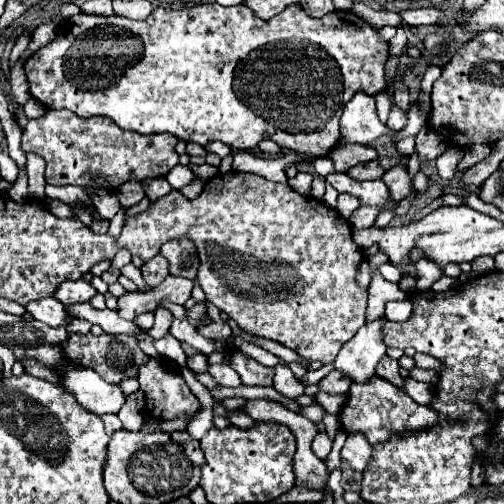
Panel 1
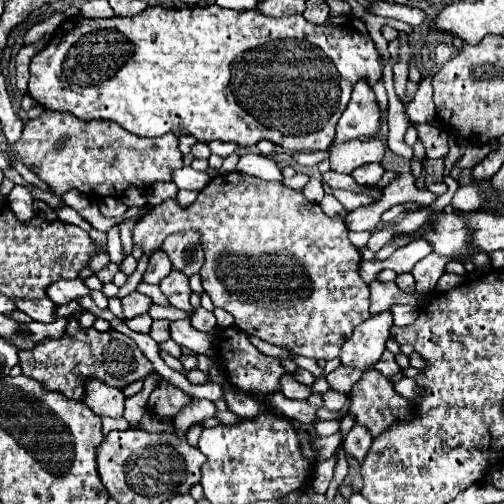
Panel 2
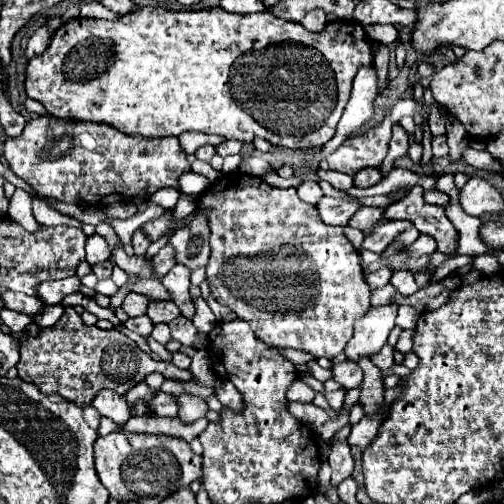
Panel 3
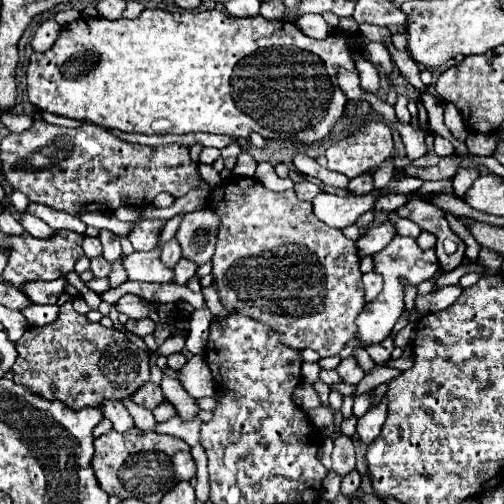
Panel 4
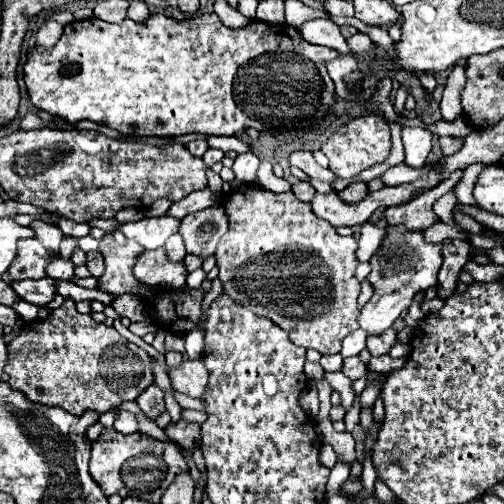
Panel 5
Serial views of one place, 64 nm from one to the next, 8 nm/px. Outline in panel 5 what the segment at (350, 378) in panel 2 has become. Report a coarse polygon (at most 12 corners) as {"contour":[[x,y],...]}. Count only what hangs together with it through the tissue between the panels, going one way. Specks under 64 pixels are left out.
{"contour":[[360,356],[344,358],[342,372],[358,380],[366,374]]}

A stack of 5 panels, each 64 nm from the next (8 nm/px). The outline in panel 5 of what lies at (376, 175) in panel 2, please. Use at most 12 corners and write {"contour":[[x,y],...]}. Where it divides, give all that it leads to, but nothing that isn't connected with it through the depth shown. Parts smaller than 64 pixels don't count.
{"contour":[[354,182],[338,192],[346,204],[356,204],[368,194],[364,182]]}

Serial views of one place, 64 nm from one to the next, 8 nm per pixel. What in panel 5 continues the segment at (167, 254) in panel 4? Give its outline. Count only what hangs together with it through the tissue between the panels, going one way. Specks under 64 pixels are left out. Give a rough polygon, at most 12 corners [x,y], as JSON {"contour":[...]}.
{"contour":[[180,234],[166,240],[168,258],[174,262],[184,260],[186,248]]}

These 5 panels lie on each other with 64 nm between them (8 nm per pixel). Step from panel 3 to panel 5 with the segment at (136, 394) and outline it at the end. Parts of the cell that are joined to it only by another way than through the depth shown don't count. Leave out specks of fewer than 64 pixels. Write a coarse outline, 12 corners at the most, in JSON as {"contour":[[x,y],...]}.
{"contour":[[152,384],[136,404],[148,420],[164,412],[164,392]]}

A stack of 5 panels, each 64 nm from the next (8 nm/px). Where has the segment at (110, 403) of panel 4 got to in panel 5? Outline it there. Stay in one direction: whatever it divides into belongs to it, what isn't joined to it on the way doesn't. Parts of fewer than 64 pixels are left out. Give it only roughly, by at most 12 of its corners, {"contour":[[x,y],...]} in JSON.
{"contour":[[118,412],[114,428],[122,434],[138,432],[132,412]]}

